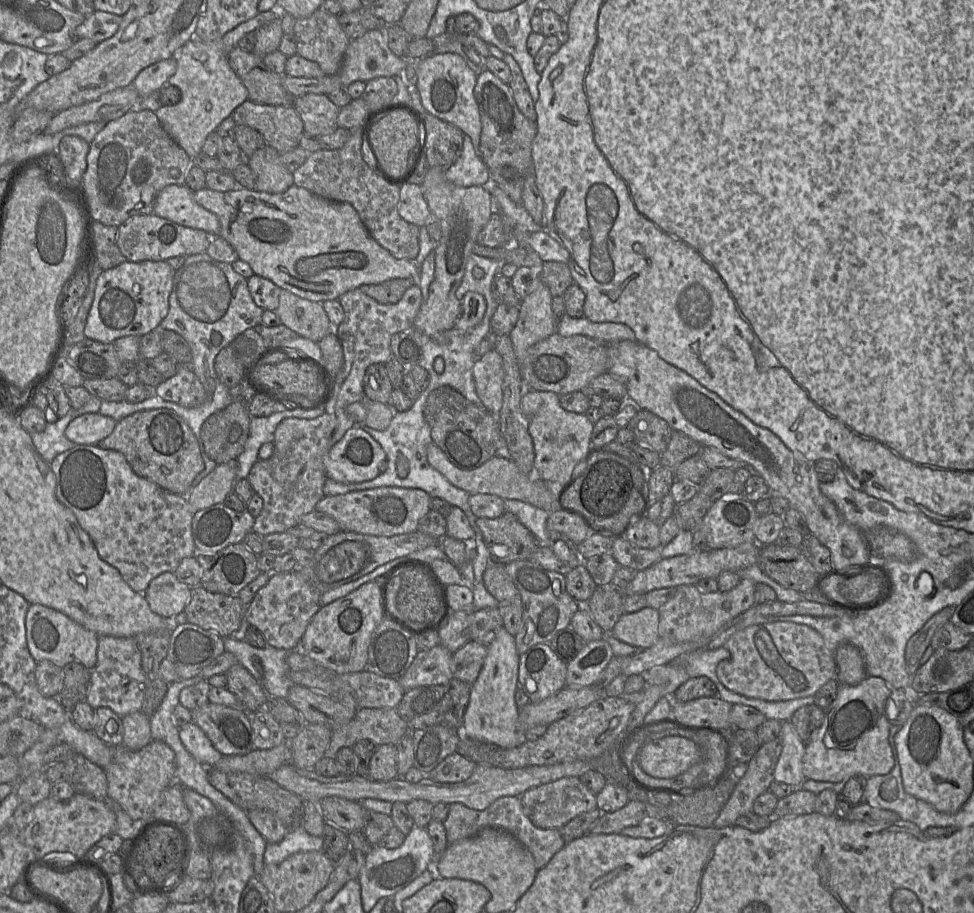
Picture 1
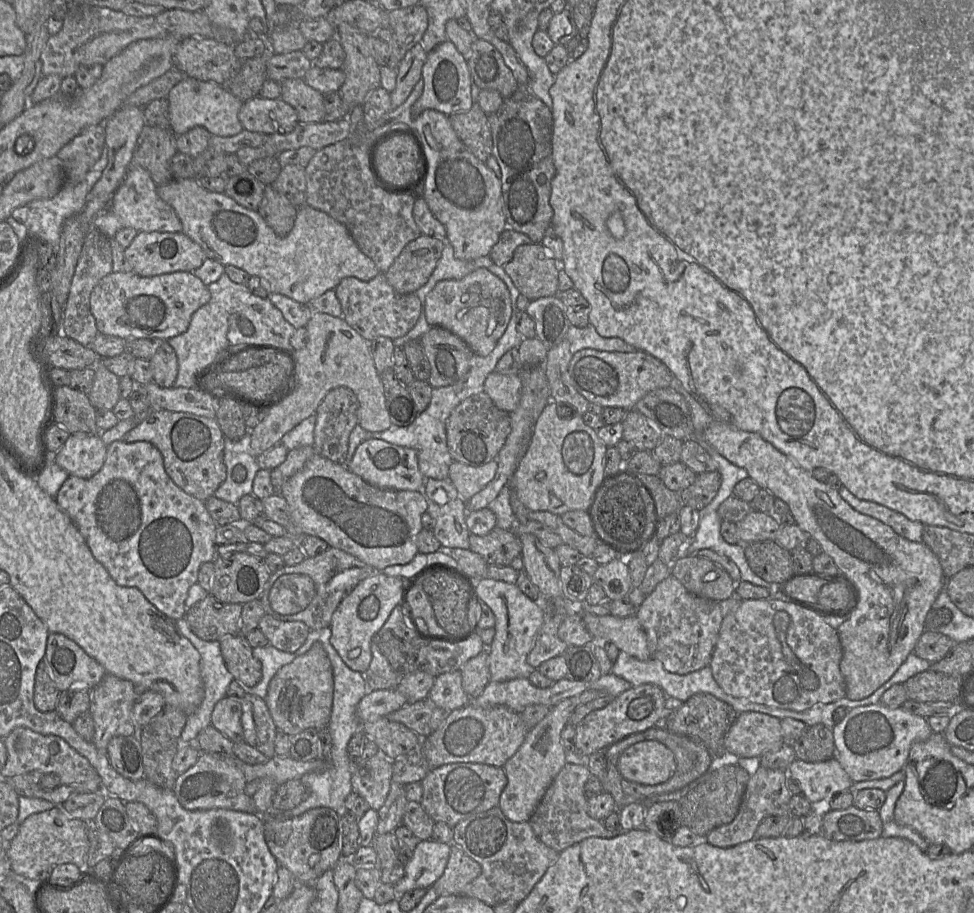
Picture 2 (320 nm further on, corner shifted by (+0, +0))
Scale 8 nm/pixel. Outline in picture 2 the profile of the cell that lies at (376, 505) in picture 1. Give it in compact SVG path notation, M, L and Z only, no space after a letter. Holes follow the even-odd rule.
M315 454L300 471L288 479L280 494L289 506L291 521L302 535L321 538L330 547L343 550L376 570L392 565L405 565L418 553L417 536L423 529L421 517L428 508L425 495L418 491L375 487L344 464Z

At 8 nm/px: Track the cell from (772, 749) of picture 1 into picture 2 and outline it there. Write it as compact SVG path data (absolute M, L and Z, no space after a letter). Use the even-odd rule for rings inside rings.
M760 766L750 776L746 790L735 818L711 830L705 840L716 847L727 848L755 838L759 824L767 817L789 814L789 801L792 795L787 787L788 773L786 770L770 769Z

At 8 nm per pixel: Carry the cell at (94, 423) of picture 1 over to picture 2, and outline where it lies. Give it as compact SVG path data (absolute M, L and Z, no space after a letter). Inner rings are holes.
M74 433L55 453L55 461L69 475L88 479L102 468L106 451L100 435Z

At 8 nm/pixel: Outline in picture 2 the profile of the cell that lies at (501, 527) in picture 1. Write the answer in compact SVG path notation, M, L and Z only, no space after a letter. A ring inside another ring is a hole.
M495 527L486 535L469 535L470 550L481 555L488 565L510 566L514 558L521 555L521 543L513 530Z

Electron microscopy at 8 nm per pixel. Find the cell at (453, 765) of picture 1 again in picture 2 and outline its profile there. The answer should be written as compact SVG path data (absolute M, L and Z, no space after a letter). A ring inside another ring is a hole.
M452 763L432 769L421 781L421 805L435 822L445 822L452 828L460 821L496 806L507 784L503 767L483 763Z

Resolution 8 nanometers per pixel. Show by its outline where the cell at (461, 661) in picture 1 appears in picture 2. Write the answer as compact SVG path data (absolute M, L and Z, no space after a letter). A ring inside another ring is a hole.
M461 671L437 676L427 699L447 712L466 706L470 697L463 689Z

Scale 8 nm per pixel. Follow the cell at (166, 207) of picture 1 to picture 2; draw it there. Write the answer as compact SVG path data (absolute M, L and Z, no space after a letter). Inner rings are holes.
M130 167L124 181L116 190L109 209L96 216L94 227L108 238L123 228L133 228L137 232L181 232L182 224L175 210L164 202L157 194L157 185L153 182L149 172L141 167Z

